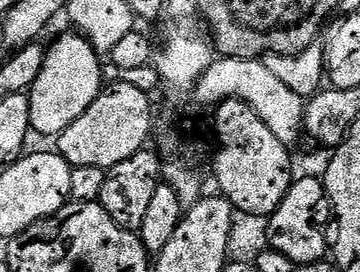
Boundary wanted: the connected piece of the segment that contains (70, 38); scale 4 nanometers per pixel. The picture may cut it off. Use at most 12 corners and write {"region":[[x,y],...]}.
{"region":[[70,31],[29,89],[32,133],[58,137],[104,91],[100,53]]}

